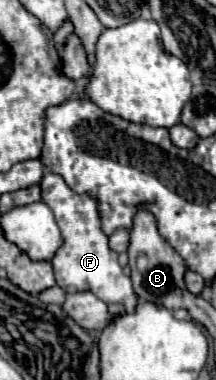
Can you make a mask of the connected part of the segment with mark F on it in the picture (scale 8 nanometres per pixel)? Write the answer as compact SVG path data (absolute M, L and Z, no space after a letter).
M46 172L42 182L42 202L54 212L56 224L64 236L64 248L54 256L52 268L56 276L56 284L64 292L92 292L104 302L118 302L126 308L126 312L134 312L142 298L134 292L130 276L122 274L118 266L118 254L108 248L108 236L104 236L98 218L98 204L88 194L76 194L60 174Z

